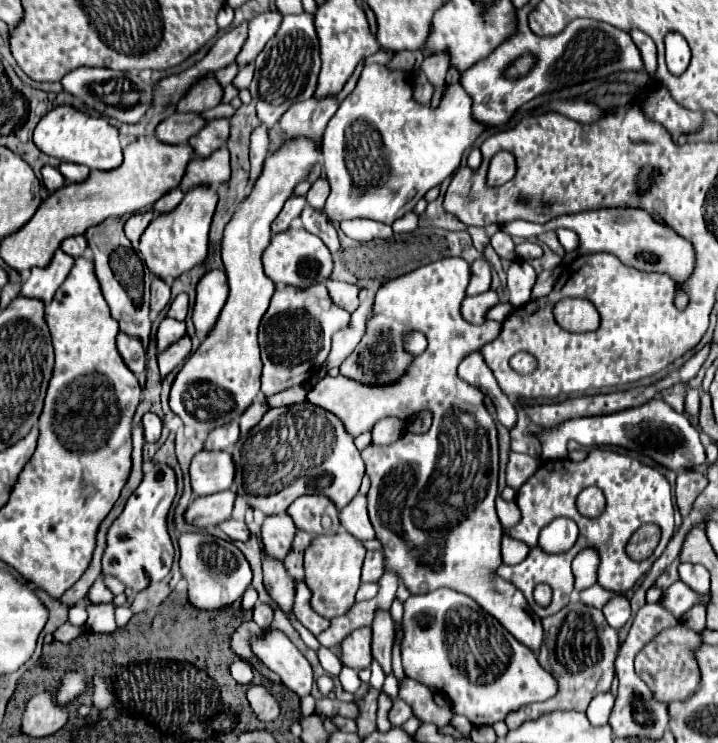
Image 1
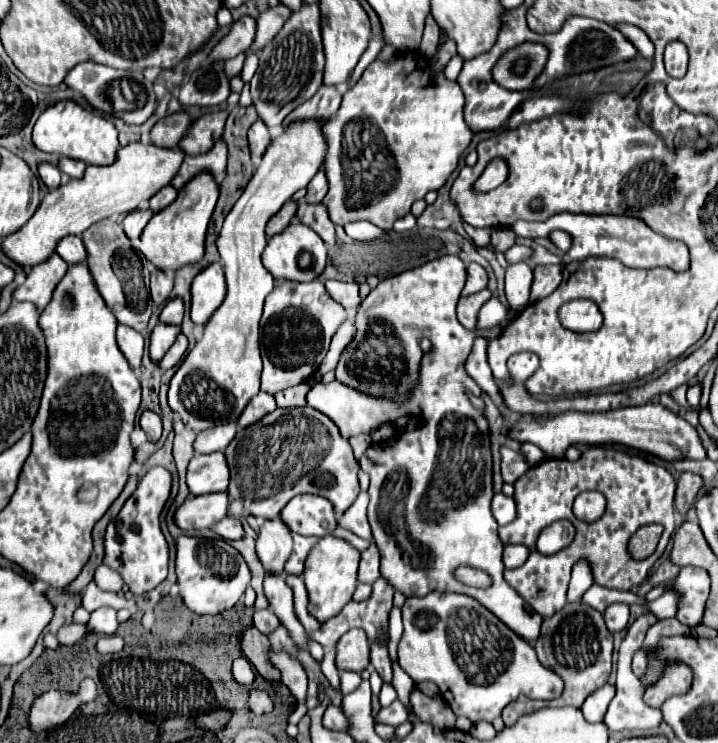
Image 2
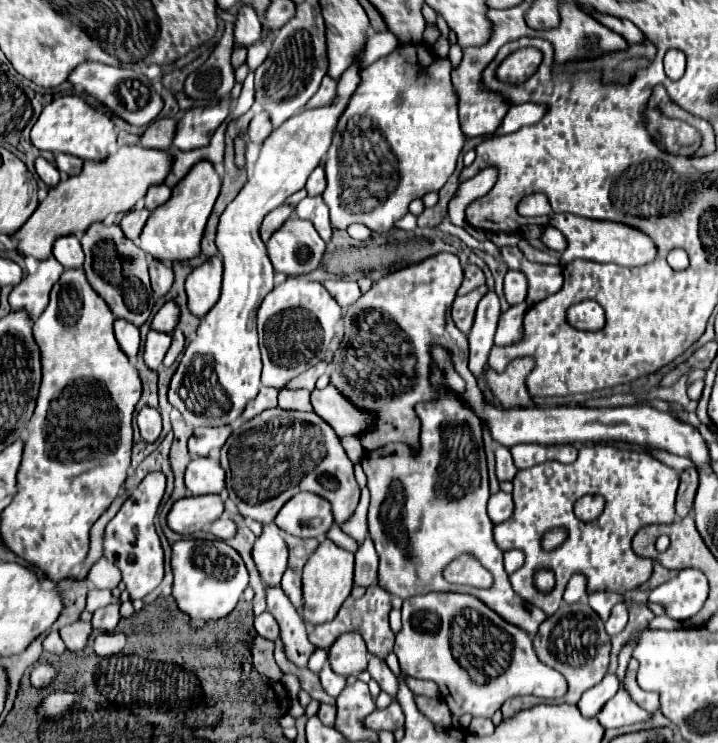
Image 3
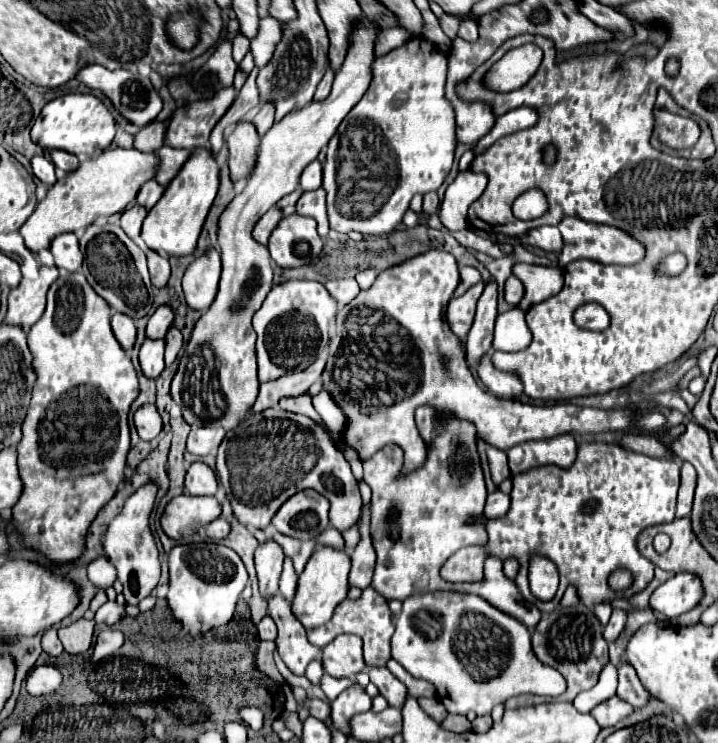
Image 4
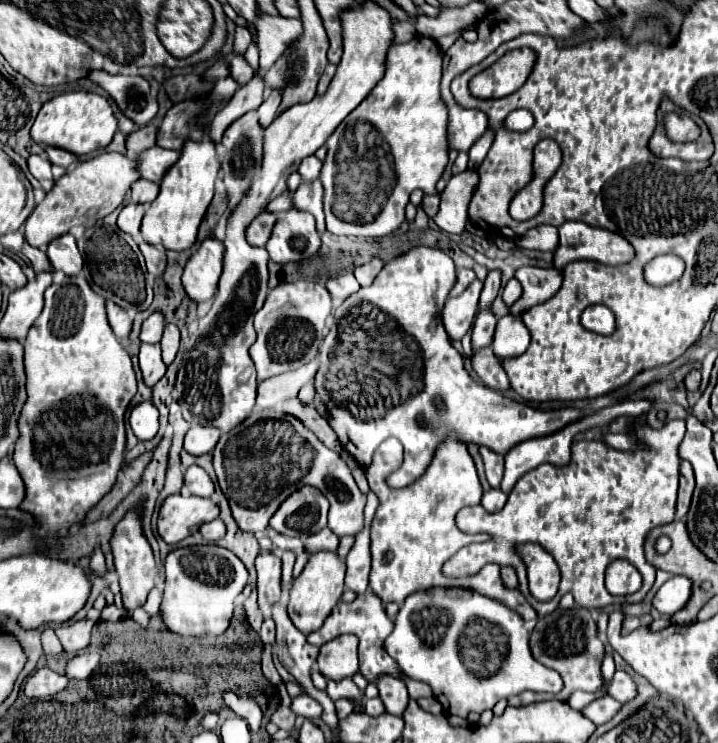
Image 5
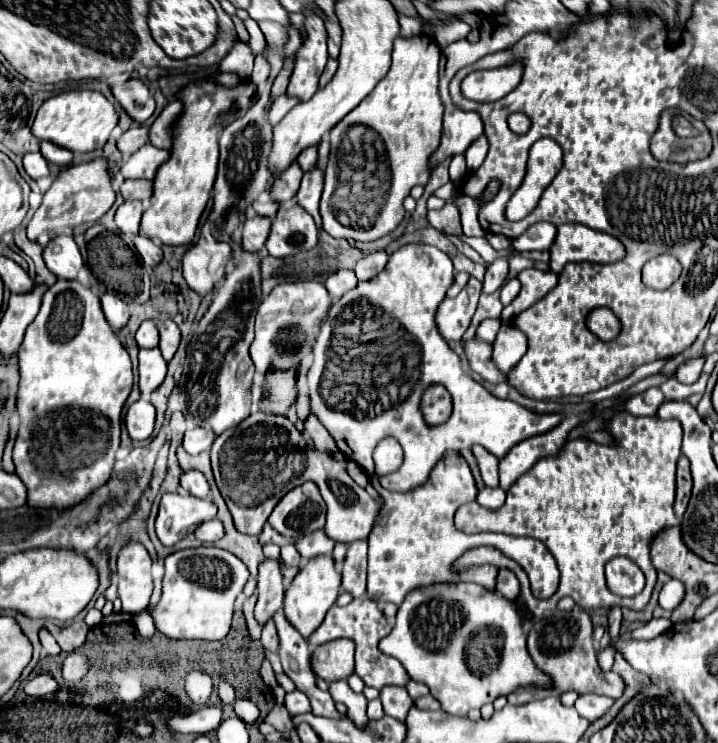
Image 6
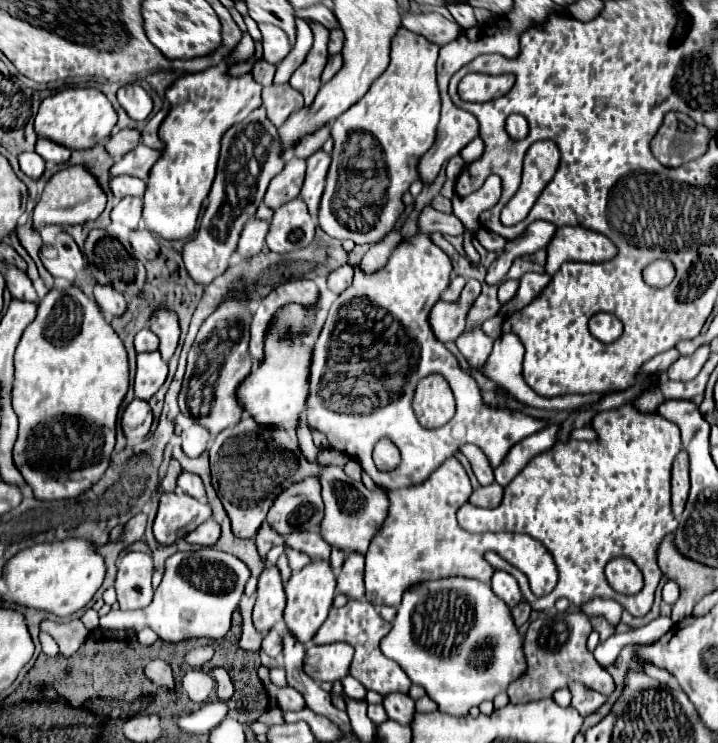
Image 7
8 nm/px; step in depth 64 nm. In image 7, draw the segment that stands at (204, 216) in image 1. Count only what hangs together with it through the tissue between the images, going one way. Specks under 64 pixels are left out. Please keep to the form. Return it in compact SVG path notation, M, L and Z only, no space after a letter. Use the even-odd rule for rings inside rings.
M230 54L224 56L220 64L210 66L204 72L182 76L170 88L166 88L164 96L166 96L170 110L158 128L158 138L164 142L164 148L162 148L160 158L156 160L156 164L152 166L152 170L148 174L148 180L146 180L148 190L144 192L144 220L150 228L150 232L160 238L186 240L192 236L192 232L196 230L202 202L206 200L210 186L214 182L218 154L220 154L220 140L224 136L224 130L228 130L236 122L242 122L252 110L262 106L262 98L260 98L262 86L252 78L252 74L242 74L238 78L230 76L228 74L228 68L230 68L228 58L230 58ZM180 98L184 98L182 104L178 102Z

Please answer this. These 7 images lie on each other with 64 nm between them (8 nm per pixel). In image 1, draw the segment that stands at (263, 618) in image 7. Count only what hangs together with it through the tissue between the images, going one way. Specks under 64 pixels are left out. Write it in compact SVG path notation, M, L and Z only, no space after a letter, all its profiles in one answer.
M288 514L266 516L262 524L262 534L260 534L264 552L270 558L284 560L292 548L294 534L296 534L296 526L292 526L292 518Z

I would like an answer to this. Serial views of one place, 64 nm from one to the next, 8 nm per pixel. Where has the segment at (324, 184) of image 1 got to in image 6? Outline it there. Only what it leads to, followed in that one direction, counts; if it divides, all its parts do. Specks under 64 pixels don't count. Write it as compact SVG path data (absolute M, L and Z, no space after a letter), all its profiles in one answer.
M310 146L308 150L304 150L304 154L300 154L298 164L302 166L302 170L310 170L318 160L318 146Z

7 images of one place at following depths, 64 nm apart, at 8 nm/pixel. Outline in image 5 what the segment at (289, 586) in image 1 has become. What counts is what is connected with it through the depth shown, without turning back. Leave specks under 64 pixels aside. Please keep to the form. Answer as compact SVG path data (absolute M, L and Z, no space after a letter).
M278 602L272 608L272 618L276 622L276 644L280 664L296 678L300 688L322 706L322 712L336 712L334 702L328 698L328 694L314 688L310 678L312 668L316 666L318 648L308 644L306 636L290 622L284 602Z

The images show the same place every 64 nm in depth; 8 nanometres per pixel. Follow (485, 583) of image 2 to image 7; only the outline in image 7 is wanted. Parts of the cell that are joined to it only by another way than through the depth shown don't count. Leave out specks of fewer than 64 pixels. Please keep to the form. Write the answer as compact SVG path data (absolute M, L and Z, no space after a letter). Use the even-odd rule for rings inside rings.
M634 400L608 410L600 412L592 418L592 428L598 434L598 440L570 440L566 444L556 444L550 450L534 456L526 468L504 488L504 498L496 508L478 508L472 504L464 504L458 510L458 524L468 532L520 532L530 534L534 540L540 540L548 552L552 554L558 566L558 584L548 596L534 596L526 576L508 562L504 562L496 552L486 552L484 558L490 562L494 570L504 570L518 580L524 600L538 612L550 610L558 598L568 598L570 604L580 606L596 596L612 598L622 604L634 618L642 618L650 612L654 602L656 586L662 578L660 566L656 562L656 550L664 536L672 534L678 526L676 518L670 510L670 468L674 456L680 452L680 428L658 412L640 412L634 406ZM628 556L636 562L640 572L644 574L644 588L636 596L620 596L616 594L604 576L604 566L616 558Z

